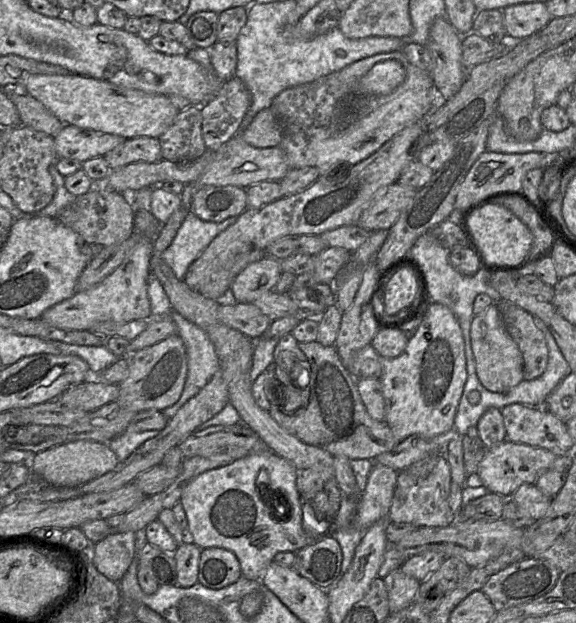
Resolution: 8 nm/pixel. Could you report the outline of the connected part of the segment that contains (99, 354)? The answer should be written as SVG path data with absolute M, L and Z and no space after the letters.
M52 341L60 354L76 355L87 362L90 374L99 375L110 365L114 364L119 358L106 348L106 346L81 346Z

